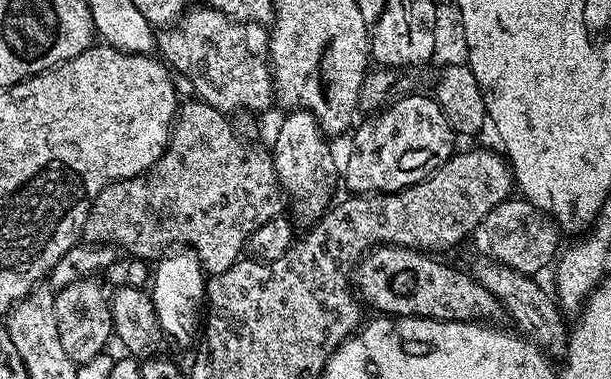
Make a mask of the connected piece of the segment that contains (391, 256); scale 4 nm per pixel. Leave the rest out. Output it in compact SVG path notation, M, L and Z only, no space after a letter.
M382 244L360 259L354 269L354 288L365 305L377 308L377 313L399 318L401 316L421 316L427 320L470 320L473 322L496 322L505 315L504 307L486 286L482 286L467 271L451 268L440 258L415 248L399 248L393 244Z

